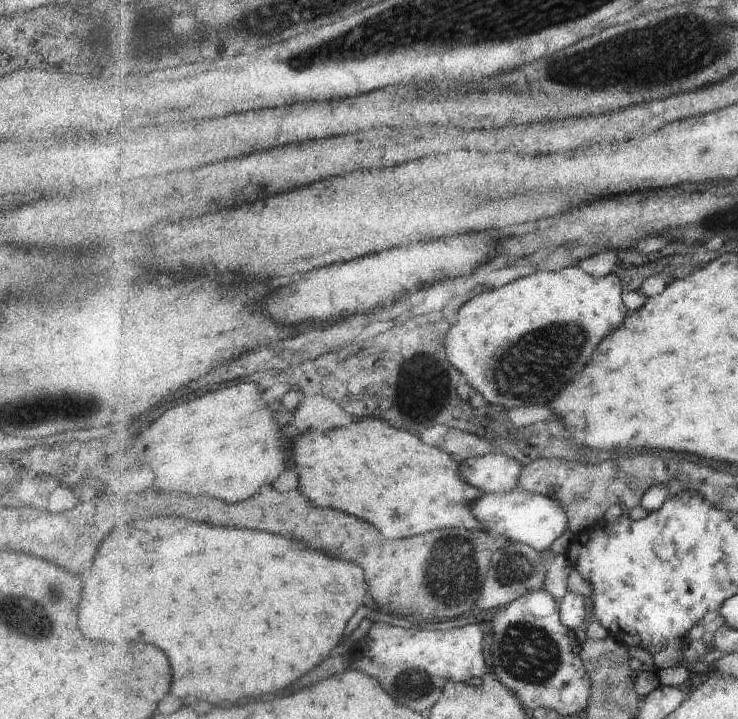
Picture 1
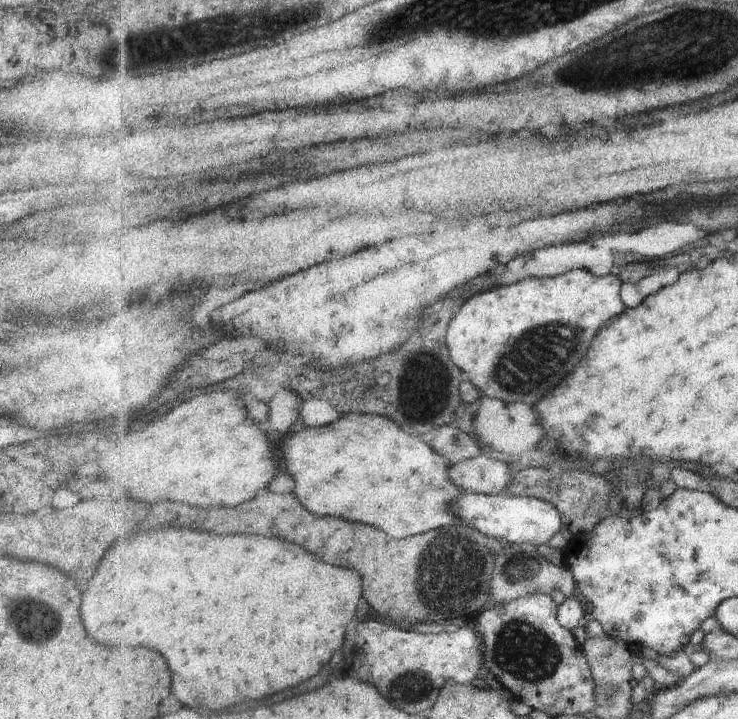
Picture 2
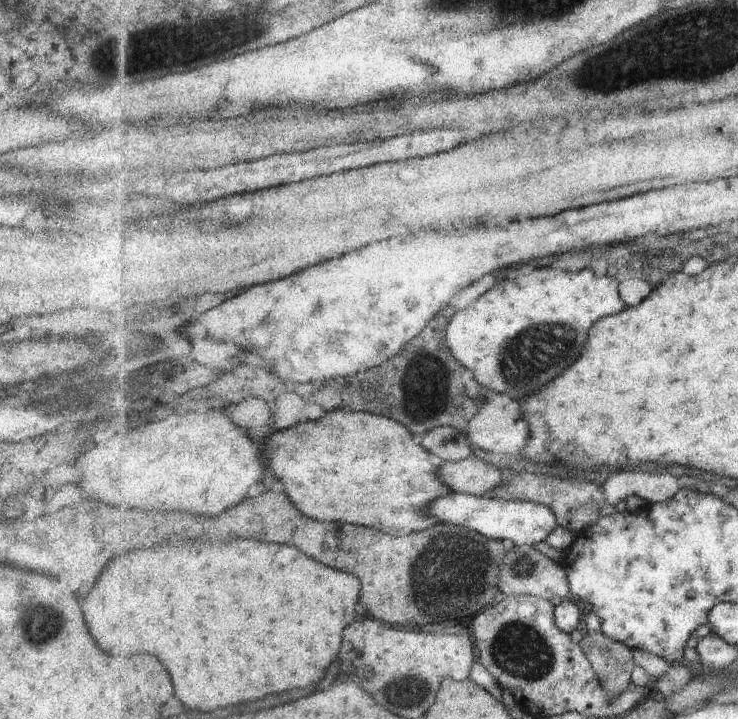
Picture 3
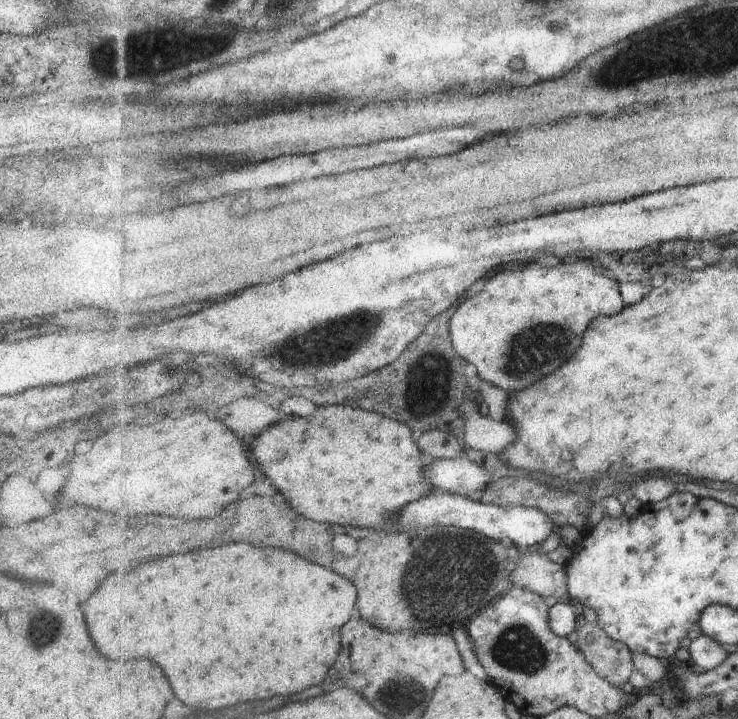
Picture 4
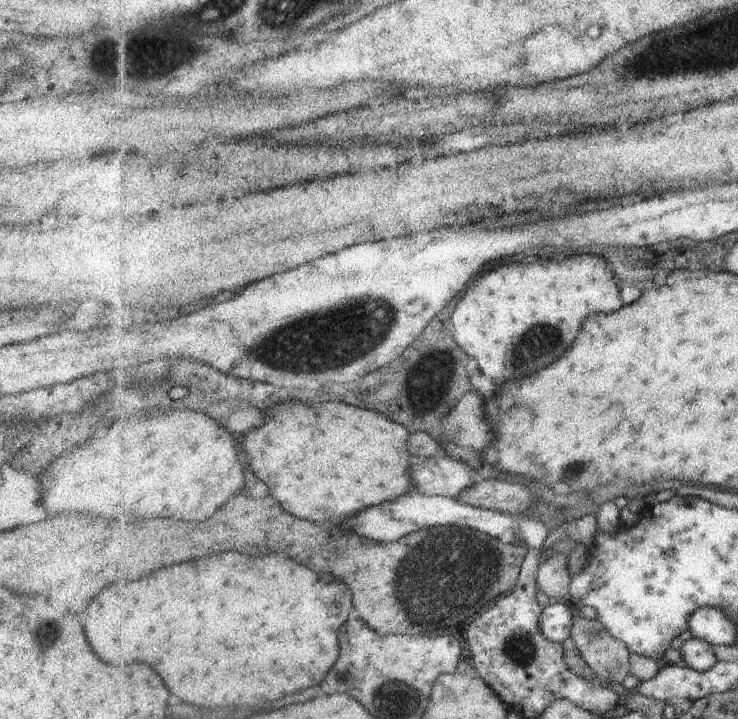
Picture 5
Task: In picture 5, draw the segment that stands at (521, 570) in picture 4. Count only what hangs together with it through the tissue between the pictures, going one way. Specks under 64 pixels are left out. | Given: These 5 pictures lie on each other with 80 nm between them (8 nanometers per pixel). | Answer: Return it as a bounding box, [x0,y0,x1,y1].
[538,552,572,600]

